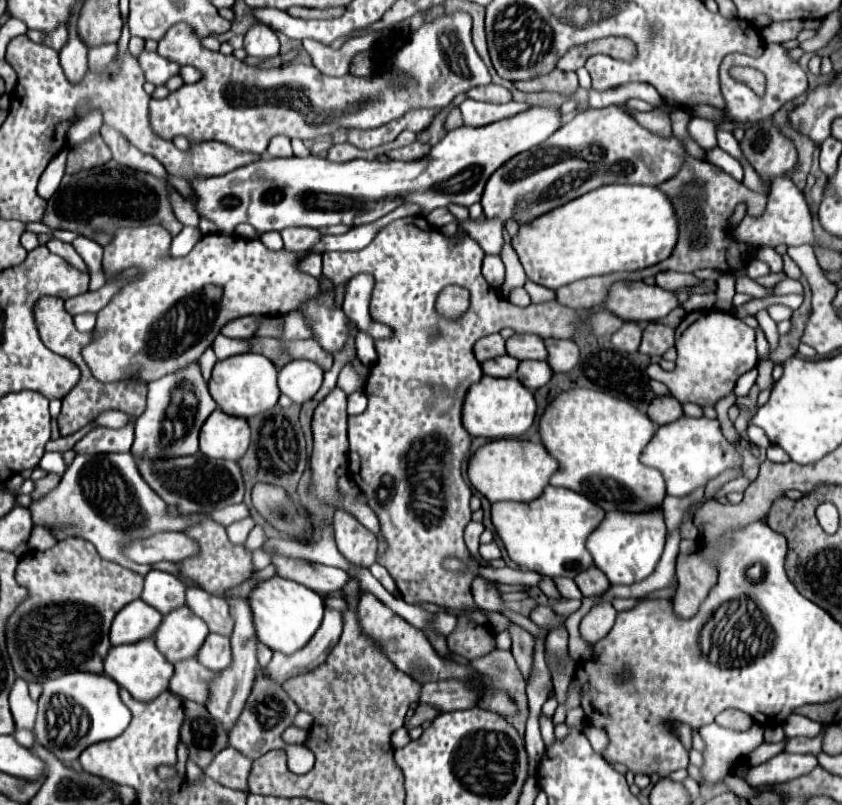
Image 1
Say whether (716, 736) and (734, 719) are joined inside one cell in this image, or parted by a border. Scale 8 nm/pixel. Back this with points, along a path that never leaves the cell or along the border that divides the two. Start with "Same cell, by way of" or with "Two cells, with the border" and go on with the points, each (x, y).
Two cells, with the border (714, 724), (719, 724), (719, 726), (728, 729), (744, 732), (749, 730), (749, 728), (752, 728), (755, 722)

